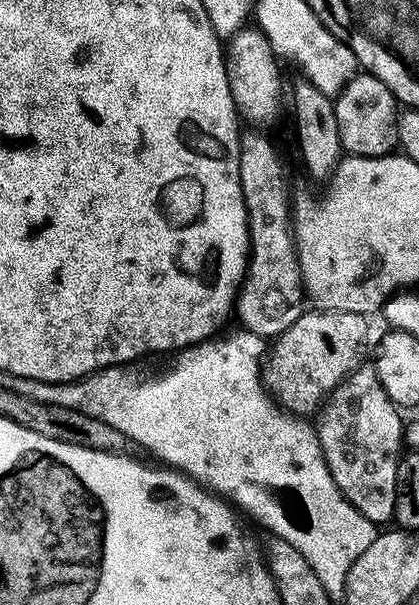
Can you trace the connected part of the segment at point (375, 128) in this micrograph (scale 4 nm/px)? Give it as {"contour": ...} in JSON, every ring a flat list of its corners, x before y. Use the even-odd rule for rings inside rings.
{"contour":[[358,72,336,95,335,124,339,124,341,149,346,155,359,158,378,158,398,149,397,116,399,103,391,88,373,74]]}

